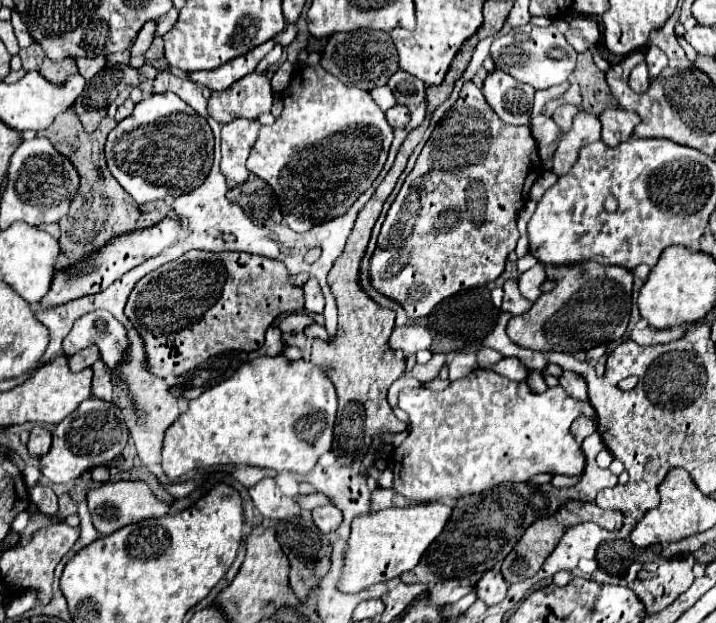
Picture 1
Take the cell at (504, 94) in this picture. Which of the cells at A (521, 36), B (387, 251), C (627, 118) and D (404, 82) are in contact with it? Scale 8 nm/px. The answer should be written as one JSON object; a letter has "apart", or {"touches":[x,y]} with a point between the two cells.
{"A":{"touches":[516,78]},"B":{"touches":[492,109]},"C":"apart","D":"apart"}

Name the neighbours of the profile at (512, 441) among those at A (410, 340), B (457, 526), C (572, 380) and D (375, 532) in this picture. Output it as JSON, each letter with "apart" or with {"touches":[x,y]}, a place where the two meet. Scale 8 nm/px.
{"A":"apart","B":{"touches":[490,488]},"C":{"touches":[570,396]},"D":{"touches":[441,501]}}

